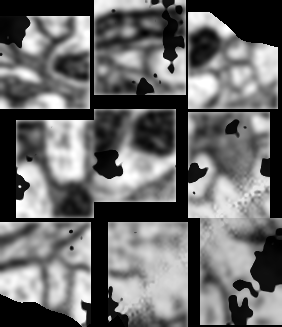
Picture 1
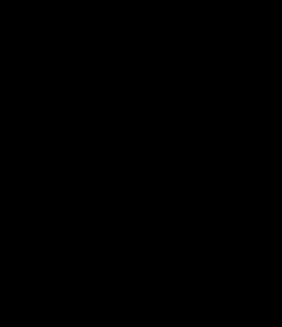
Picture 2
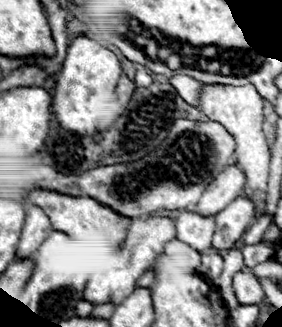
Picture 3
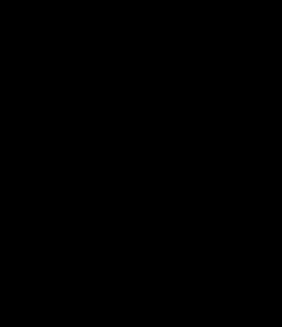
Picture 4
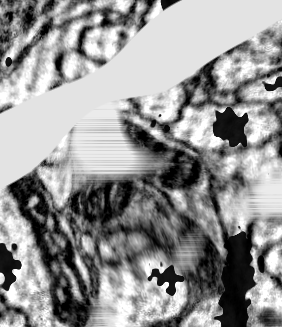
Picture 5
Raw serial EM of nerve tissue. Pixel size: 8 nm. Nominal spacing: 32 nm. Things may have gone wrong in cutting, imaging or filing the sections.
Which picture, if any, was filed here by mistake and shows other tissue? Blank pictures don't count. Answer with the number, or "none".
none

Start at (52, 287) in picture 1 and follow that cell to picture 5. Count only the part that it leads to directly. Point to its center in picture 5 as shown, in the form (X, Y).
(264, 233)

